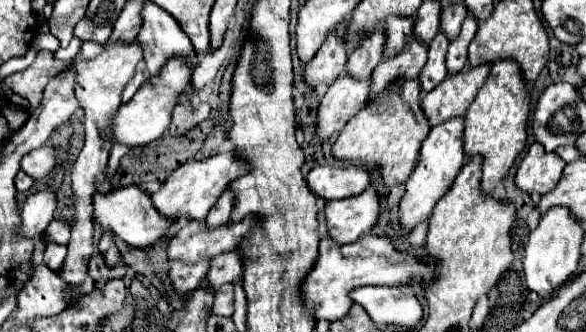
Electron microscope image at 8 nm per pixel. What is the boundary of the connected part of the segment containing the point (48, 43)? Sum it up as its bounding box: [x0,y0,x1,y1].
[37,33,59,51]

